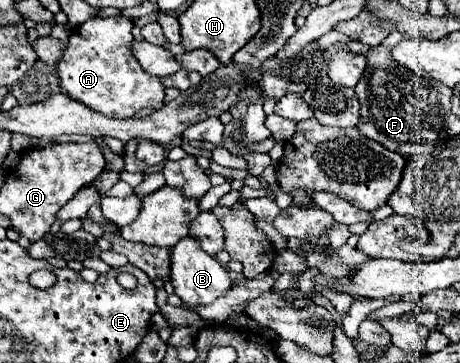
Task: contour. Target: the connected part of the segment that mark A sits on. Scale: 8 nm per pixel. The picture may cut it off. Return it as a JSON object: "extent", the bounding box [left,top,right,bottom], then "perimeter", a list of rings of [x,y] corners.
{"extent":[57,17,165,119],"perimeter":[[[95,17],[79,25],[69,37],[63,59],[57,63],[61,89],[93,111],[113,119],[129,119],[145,107],[163,107],[165,87],[157,75],[143,71],[137,63],[131,51],[131,29],[133,21],[125,17]]]}

